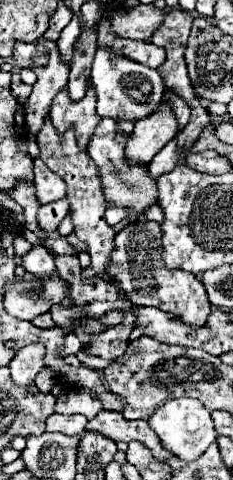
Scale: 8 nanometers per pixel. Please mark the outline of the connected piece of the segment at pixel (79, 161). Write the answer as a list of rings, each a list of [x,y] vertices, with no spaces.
[[[45,117],[45,123],[37,133],[37,145],[39,145],[39,151],[41,151],[39,157],[43,159],[43,163],[55,175],[65,179],[65,183],[67,183],[67,199],[69,199],[69,205],[71,205],[71,221],[73,221],[73,227],[75,227],[73,233],[77,235],[79,241],[83,241],[87,245],[87,251],[89,251],[89,257],[91,257],[91,269],[95,271],[95,277],[105,279],[107,283],[117,287],[119,289],[119,299],[123,303],[129,303],[129,297],[123,293],[121,283],[107,273],[107,267],[111,263],[109,257],[111,257],[111,251],[115,249],[115,231],[105,223],[103,213],[107,209],[107,203],[105,203],[103,193],[101,193],[99,173],[97,173],[97,167],[95,167],[93,159],[83,149],[77,147],[75,127],[71,125],[67,131],[59,133],[53,127],[51,117]]]

